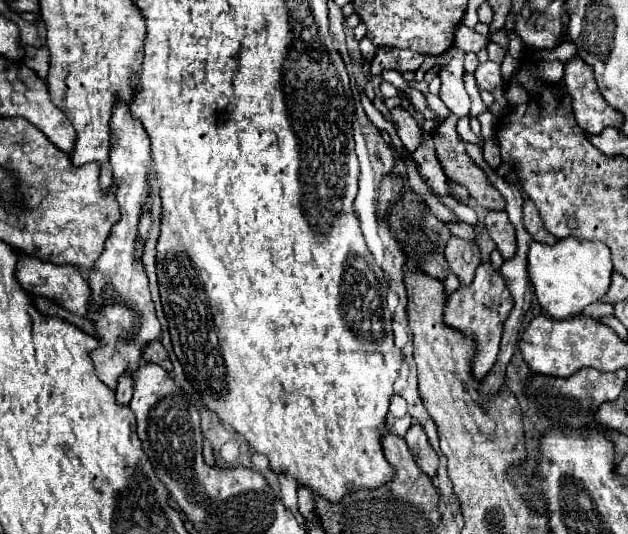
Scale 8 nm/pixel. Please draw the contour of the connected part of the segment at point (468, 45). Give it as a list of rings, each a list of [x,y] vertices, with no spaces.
[[[463,24],[457,26],[457,32],[455,32],[455,42],[461,50],[467,50],[467,52],[477,52],[479,48],[486,47],[488,39],[477,33],[475,30],[465,28]]]

